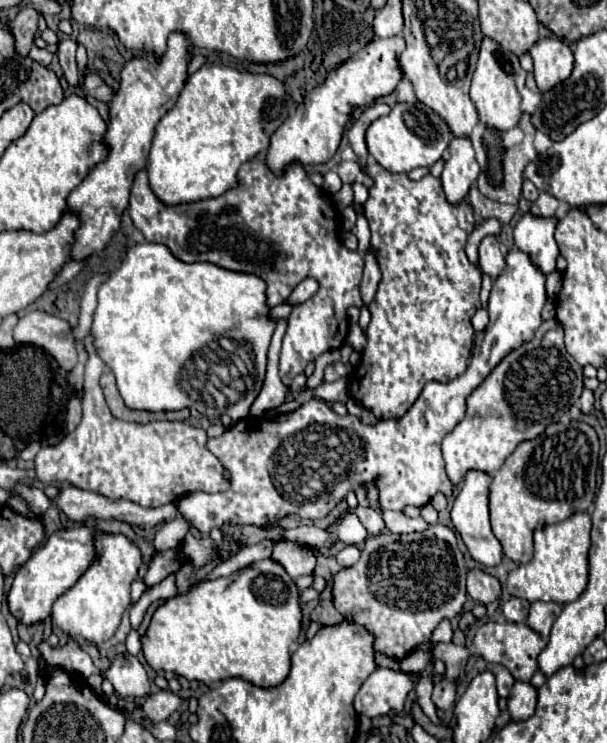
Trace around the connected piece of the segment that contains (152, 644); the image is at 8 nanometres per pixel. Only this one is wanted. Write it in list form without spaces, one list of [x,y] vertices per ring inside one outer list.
[[[263,559],[243,567],[241,571],[219,577],[209,583],[193,587],[185,595],[177,595],[159,607],[151,619],[147,635],[143,637],[145,659],[155,671],[179,673],[187,679],[197,679],[205,685],[219,683],[229,677],[241,677],[257,687],[277,687],[285,681],[291,667],[291,643],[301,633],[303,611],[299,589],[285,569],[273,559]]]

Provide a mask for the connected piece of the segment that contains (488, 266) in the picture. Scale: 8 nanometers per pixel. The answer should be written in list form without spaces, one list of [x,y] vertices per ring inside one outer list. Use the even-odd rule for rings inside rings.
[[[489,235],[481,241],[479,251],[477,251],[477,263],[479,263],[479,269],[491,279],[497,279],[501,275],[501,271],[505,269],[505,257],[499,249],[497,237]]]

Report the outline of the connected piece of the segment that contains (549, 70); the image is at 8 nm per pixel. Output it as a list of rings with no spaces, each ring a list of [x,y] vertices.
[[[539,37],[531,47],[535,61],[535,81],[541,93],[565,81],[573,71],[573,51],[571,47],[557,37]]]

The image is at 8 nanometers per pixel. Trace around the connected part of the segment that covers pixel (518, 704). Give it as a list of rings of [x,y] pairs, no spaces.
[[[517,681],[513,685],[513,691],[507,697],[507,713],[509,713],[511,721],[529,719],[535,713],[535,705],[537,705],[535,687],[531,687],[529,683]]]

